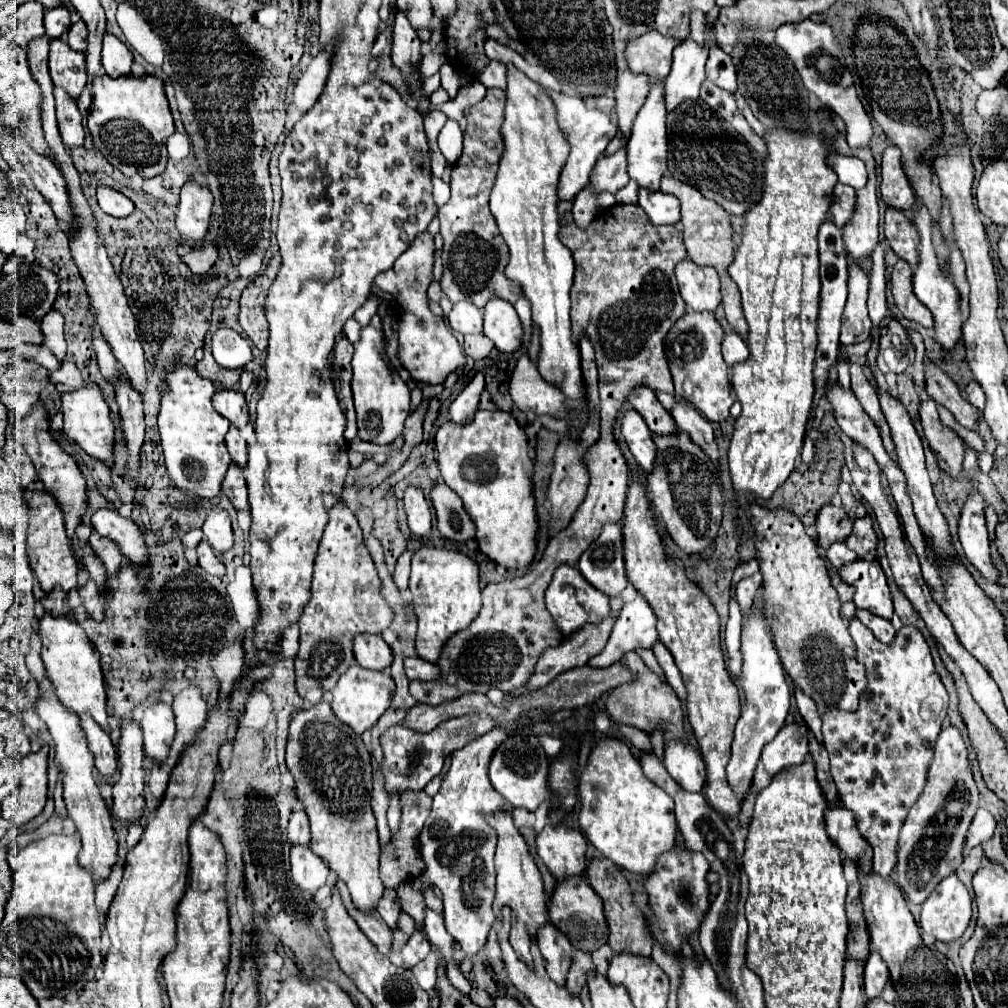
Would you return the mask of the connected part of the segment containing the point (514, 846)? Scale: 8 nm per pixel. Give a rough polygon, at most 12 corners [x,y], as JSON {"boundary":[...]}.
{"boundary":[[508,812],[498,834],[494,908],[510,906],[510,944],[532,964],[530,936],[548,922],[540,872]]}

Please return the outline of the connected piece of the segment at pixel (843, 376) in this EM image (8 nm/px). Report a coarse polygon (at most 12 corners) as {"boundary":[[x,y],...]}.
{"boundary":[[840,358],[838,384],[844,390],[850,390],[848,358]]}

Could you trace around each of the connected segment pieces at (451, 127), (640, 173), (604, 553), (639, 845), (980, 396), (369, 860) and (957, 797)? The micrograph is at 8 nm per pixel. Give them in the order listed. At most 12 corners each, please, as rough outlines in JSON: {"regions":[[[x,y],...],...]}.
{"regions":[[[448,120],[438,146],[450,164],[462,154],[462,130]],[[650,80],[626,144],[628,176],[658,190],[666,170],[664,82]],[[620,522],[602,526],[580,556],[582,576],[606,596],[628,586]],[[602,738],[580,776],[580,828],[650,874],[676,844],[674,800]],[[974,380],[966,386],[972,406],[984,410],[986,396]],[[328,702],[292,714],[310,848],[370,914],[384,894],[372,764]],[[944,724],[898,838],[898,882],[922,904],[964,862],[978,786]]]}

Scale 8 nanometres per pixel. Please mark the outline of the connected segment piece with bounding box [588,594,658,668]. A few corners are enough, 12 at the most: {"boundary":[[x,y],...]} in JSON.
{"boundary":[[648,600],[622,606],[606,648],[588,664],[618,662],[624,652],[652,648],[656,614]]}

